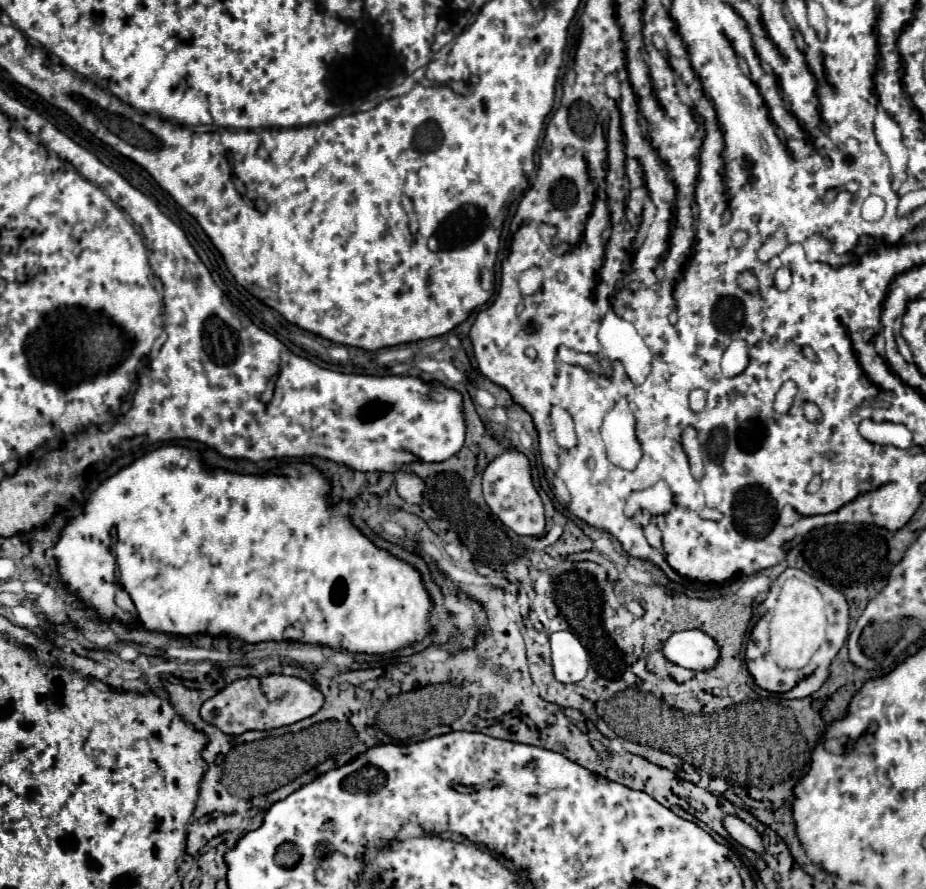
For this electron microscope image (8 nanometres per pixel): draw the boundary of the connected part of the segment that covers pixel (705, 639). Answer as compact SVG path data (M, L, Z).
M698 628L672 634L664 642L662 650L670 662L702 672L712 670L720 658L720 646L716 644L716 640Z

